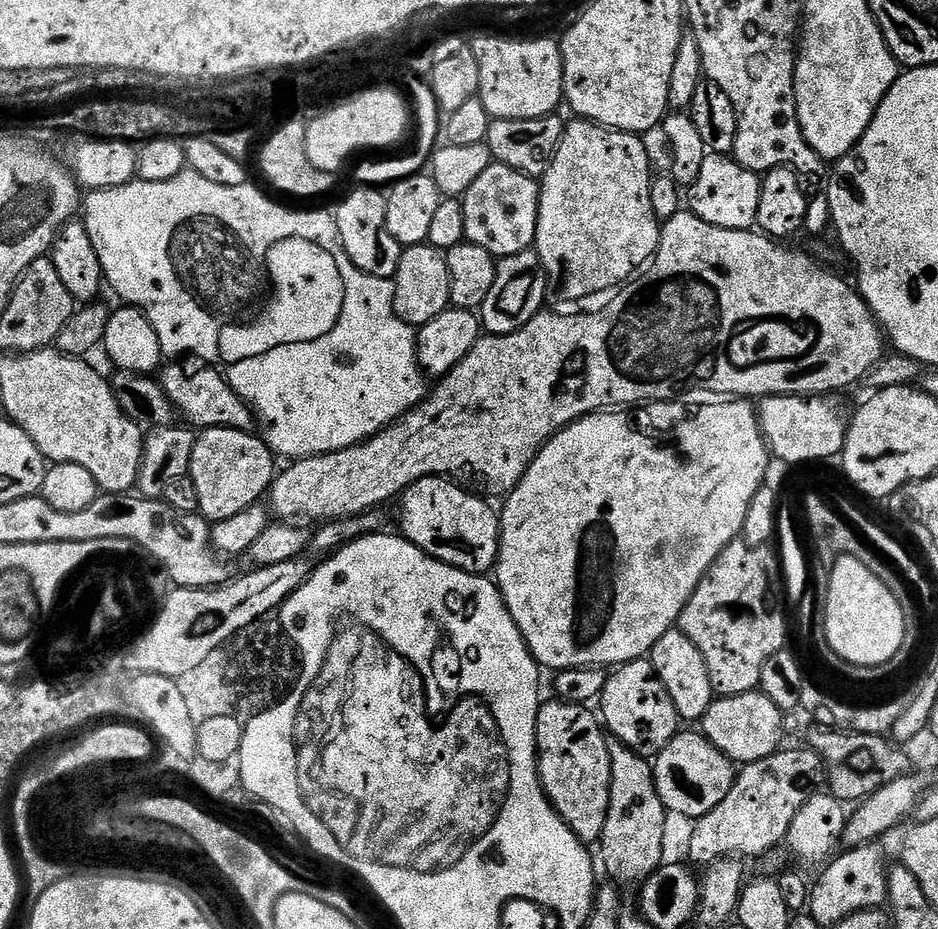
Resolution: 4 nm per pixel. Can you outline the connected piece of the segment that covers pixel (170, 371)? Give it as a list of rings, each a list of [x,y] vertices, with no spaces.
[[[168,362],[159,369],[158,379],[166,398],[175,406],[177,413],[184,416],[193,429],[233,428],[243,432],[252,432],[257,427],[258,420],[253,409],[236,391],[228,385],[228,379],[219,368],[211,366],[196,366],[200,368],[184,368],[180,362]]]

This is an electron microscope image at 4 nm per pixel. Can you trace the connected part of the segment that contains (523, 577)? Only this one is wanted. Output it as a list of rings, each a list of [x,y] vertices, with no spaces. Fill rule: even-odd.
[[[724,398],[719,402],[708,403],[712,404],[702,405],[693,416],[680,405],[680,402],[648,402],[643,406],[637,407],[635,410],[605,410],[586,415],[581,420],[576,420],[573,424],[563,428],[551,440],[547,441],[537,456],[532,459],[532,464],[526,470],[524,477],[518,482],[518,486],[513,492],[508,493],[506,499],[503,501],[503,504],[505,503],[504,512],[502,508],[502,511],[499,513],[500,553],[496,559],[494,583],[500,589],[502,598],[510,610],[510,614],[514,618],[514,622],[526,642],[526,646],[532,651],[532,656],[536,659],[537,664],[543,666],[545,669],[552,668],[551,670],[563,670],[566,668],[598,668],[608,670],[613,666],[629,664],[632,660],[647,657],[651,653],[654,642],[658,642],[658,638],[662,638],[662,634],[673,631],[674,625],[679,621],[682,610],[686,606],[686,602],[692,597],[694,590],[702,582],[702,578],[710,570],[712,563],[718,558],[718,554],[722,554],[722,550],[726,550],[726,546],[743,533],[744,523],[746,522],[746,510],[750,510],[750,502],[754,498],[754,494],[758,494],[758,490],[765,487],[766,480],[764,480],[764,475],[768,472],[770,453],[767,444],[764,442],[764,436],[760,432],[760,418],[757,409],[753,405],[751,408],[748,405],[751,403],[747,399]]]

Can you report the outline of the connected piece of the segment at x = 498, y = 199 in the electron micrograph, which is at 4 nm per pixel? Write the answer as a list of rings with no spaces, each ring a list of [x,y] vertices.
[[[492,163],[462,197],[467,243],[482,246],[491,256],[503,258],[529,251],[536,243],[540,186],[533,177],[505,164]]]

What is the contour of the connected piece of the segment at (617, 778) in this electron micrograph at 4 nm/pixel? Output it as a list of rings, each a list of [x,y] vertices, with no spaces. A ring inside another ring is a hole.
[[[615,738],[608,741],[608,753],[610,754],[610,806],[606,814],[606,826],[602,826],[602,834],[598,841],[598,849],[600,848],[600,856],[598,852],[598,860],[604,863],[604,872],[609,876],[611,883],[616,886],[620,884],[636,884],[635,886],[643,885],[645,880],[650,878],[650,874],[654,874],[660,869],[661,864],[665,863],[666,856],[664,856],[664,835],[668,832],[668,820],[670,821],[670,813],[664,807],[662,798],[658,798],[658,790],[656,789],[656,774],[654,771],[654,764],[647,756],[639,756],[634,750],[630,750],[625,744]]]

